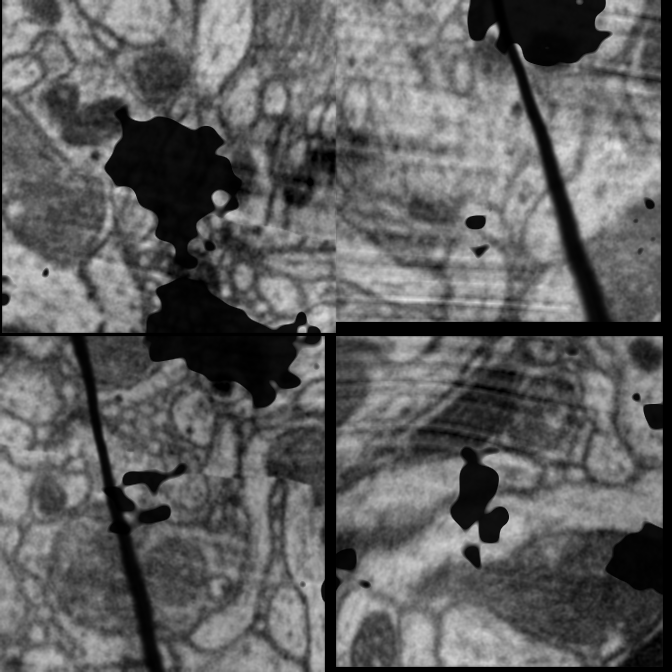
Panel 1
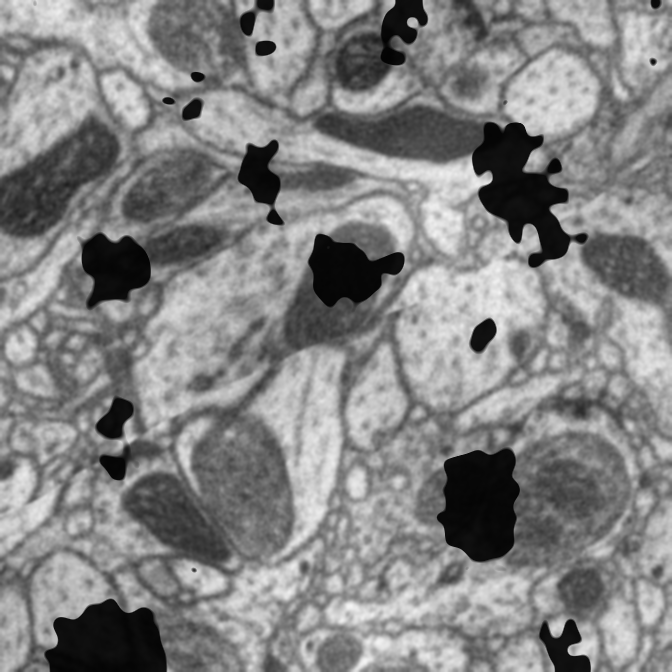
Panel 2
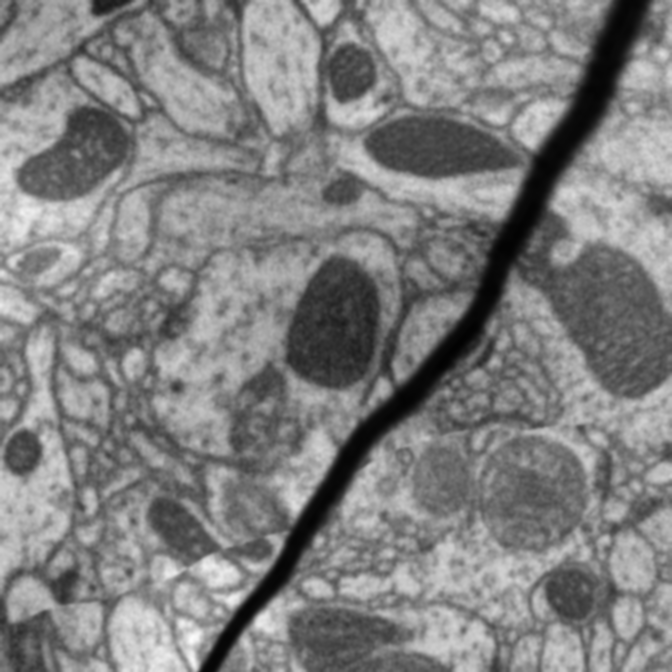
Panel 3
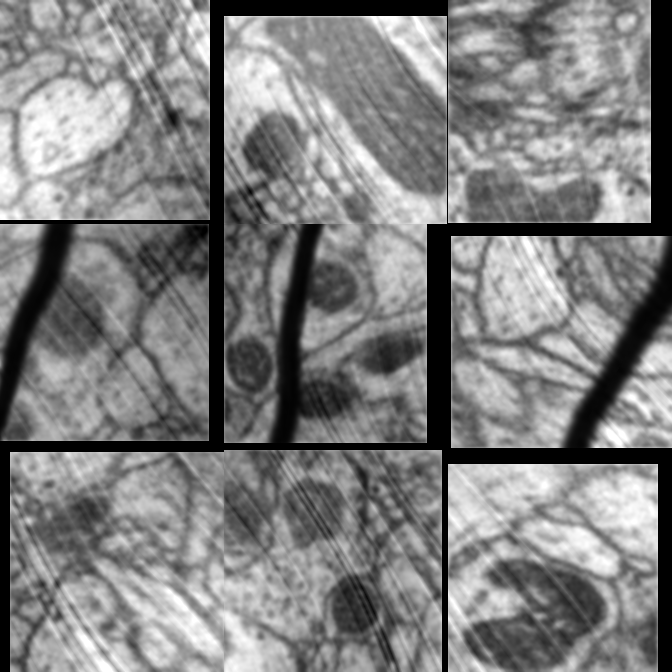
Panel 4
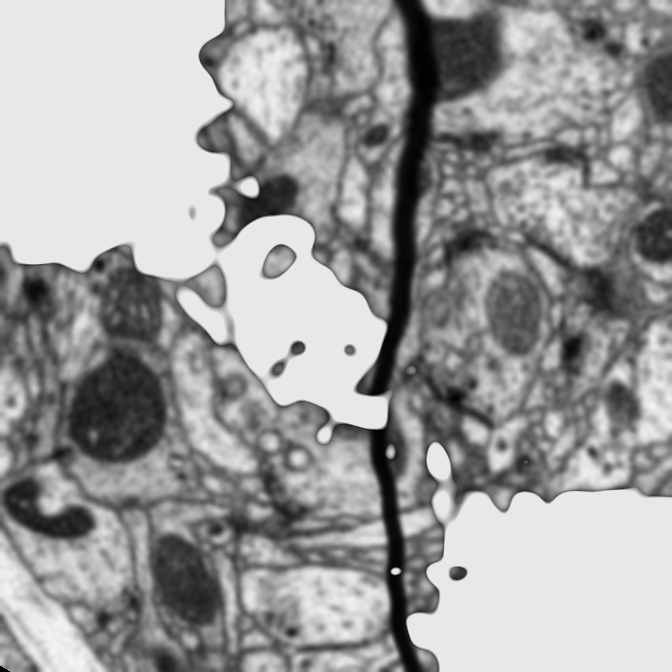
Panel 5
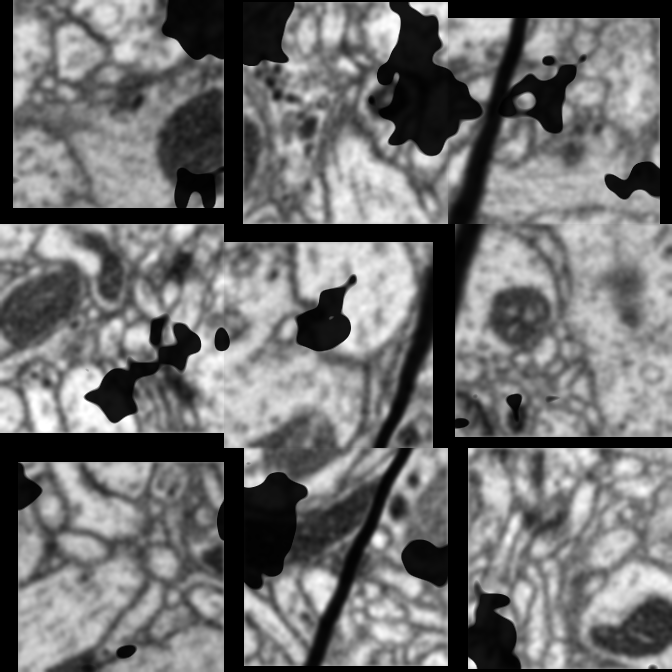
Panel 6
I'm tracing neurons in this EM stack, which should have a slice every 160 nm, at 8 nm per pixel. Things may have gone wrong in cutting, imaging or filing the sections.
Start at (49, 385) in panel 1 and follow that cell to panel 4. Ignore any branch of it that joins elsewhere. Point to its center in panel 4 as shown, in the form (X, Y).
(325, 660)

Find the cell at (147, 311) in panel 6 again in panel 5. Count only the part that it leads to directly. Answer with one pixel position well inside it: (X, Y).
(185, 576)

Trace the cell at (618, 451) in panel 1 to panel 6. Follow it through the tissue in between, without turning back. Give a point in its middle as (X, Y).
(78, 55)

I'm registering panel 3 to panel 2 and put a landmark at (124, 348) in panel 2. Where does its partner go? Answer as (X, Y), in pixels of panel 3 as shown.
(152, 331)

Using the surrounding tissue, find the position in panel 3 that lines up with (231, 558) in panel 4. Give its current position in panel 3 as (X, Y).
(445, 543)

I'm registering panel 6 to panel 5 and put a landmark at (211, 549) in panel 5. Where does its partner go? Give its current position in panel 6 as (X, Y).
(92, 307)

